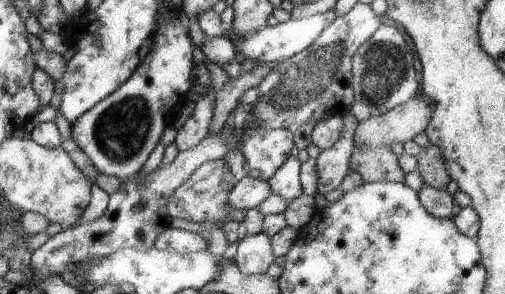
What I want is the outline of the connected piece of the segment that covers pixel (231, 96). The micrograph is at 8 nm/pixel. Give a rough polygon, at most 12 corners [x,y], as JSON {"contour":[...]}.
{"contour":[[276,63],[256,65],[236,78],[218,64],[212,76],[215,106],[209,134],[223,132],[247,90],[258,87]]}

